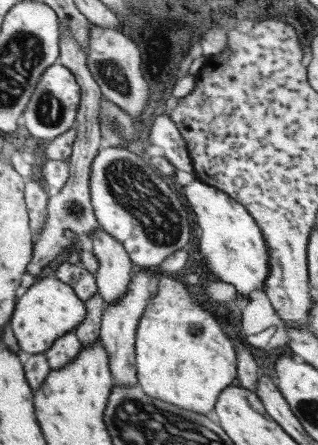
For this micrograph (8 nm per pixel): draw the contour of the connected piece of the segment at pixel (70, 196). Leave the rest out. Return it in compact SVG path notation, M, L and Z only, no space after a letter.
M63 32L63 35L60 36L58 47L59 54L56 63L66 66L72 72L80 89L80 97L76 113L76 127L74 127L76 135L71 146L71 154L66 159L68 177L62 188L58 190L58 193L47 196L46 219L44 219L40 234L33 238L32 255L28 265L26 265L25 273L36 276L39 275L44 265L50 263L52 259L56 259L59 253L64 253L70 247L76 247L78 237L82 237L82 235L88 236L99 227L90 203L88 178L90 177L92 159L96 156L98 149L102 147L100 125L98 125L97 117L99 115L98 103L102 95L97 83L87 69L82 48L76 46L76 43L67 32Z

